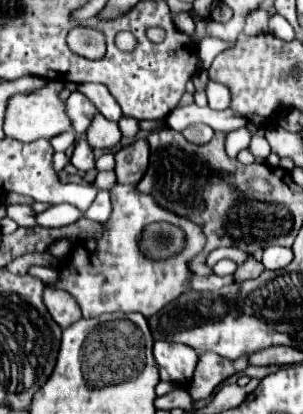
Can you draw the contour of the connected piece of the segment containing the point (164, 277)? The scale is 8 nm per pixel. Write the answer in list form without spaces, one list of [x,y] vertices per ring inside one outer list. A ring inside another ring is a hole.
[[[116,185],[112,189],[112,217],[106,221],[106,233],[96,241],[96,249],[90,253],[88,259],[72,261],[72,269],[62,269],[62,277],[54,287],[62,287],[64,291],[72,293],[82,309],[84,317],[98,317],[100,313],[112,311],[138,311],[144,317],[152,317],[164,305],[174,301],[180,293],[188,291],[190,269],[188,261],[204,247],[204,235],[200,227],[192,225],[192,221],[184,217],[176,217],[166,209],[160,209],[152,197],[136,193],[134,185]],[[156,221],[166,221],[180,227],[186,235],[186,247],[168,257],[168,259],[152,259],[140,249],[140,239],[144,227]]]

